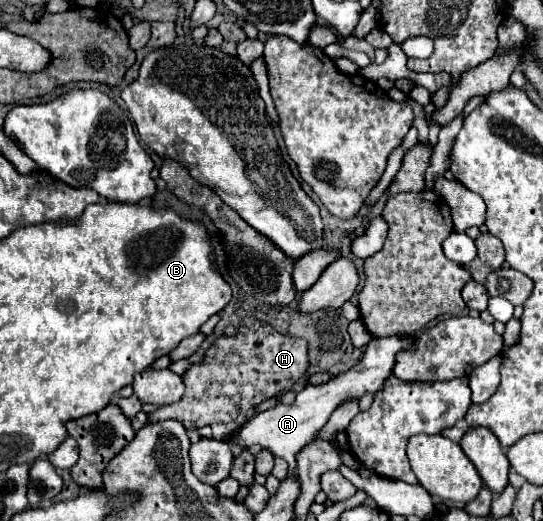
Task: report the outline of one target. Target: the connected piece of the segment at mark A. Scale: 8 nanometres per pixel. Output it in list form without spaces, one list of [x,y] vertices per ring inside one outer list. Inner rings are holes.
[[[398,336],[372,338],[370,344],[366,346],[362,360],[356,366],[352,366],[348,372],[338,374],[336,378],[332,378],[330,382],[326,382],[322,386],[312,386],[312,384],[304,386],[292,404],[276,404],[274,408],[270,408],[266,412],[258,412],[256,416],[246,420],[238,430],[230,432],[224,442],[236,444],[240,448],[256,448],[256,446],[268,448],[274,456],[284,458],[290,466],[290,472],[294,474],[298,450],[304,448],[312,438],[318,436],[318,432],[324,428],[324,424],[328,422],[334,408],[348,398],[362,398],[368,392],[376,394],[378,390],[382,390],[384,380],[392,374],[392,368],[396,362],[396,352],[406,350],[410,346],[414,346],[414,338],[410,338],[410,340],[402,340]]]

